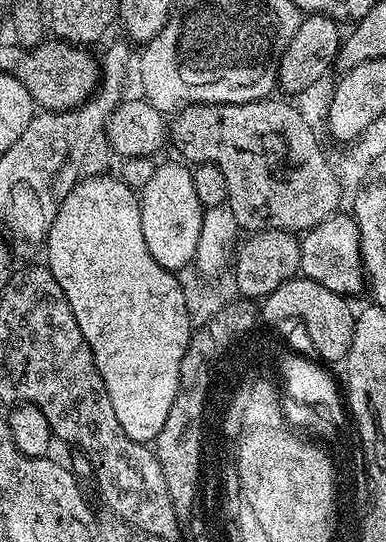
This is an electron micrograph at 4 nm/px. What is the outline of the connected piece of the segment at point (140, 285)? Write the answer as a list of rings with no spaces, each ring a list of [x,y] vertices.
[[[95,174],[92,178],[87,177],[80,177],[69,192],[69,196],[65,196],[57,212],[57,220],[53,220],[53,228],[49,228],[45,243],[45,251],[47,250],[45,265],[53,272],[57,284],[61,284],[61,292],[65,292],[65,300],[69,300],[69,308],[73,308],[73,316],[77,316],[77,328],[81,328],[81,336],[85,336],[93,352],[93,360],[101,372],[101,380],[105,380],[105,388],[109,392],[109,400],[113,400],[113,412],[117,412],[117,420],[121,420],[121,428],[125,428],[125,432],[133,440],[151,444],[161,432],[161,424],[165,424],[165,416],[169,416],[169,408],[173,408],[173,396],[177,396],[181,362],[193,329],[193,314],[187,311],[187,298],[183,295],[183,286],[175,279],[178,277],[172,271],[161,268],[161,264],[157,264],[157,260],[149,256],[149,247],[145,245],[145,235],[141,232],[141,212],[136,191],[130,190],[118,176],[110,178],[107,174]]]

